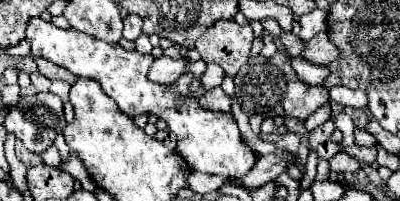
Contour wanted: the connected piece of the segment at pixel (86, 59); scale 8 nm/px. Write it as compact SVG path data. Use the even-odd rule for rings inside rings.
M33 17L27 25L27 41L31 45L33 57L43 57L53 61L55 65L71 71L81 79L95 79L101 89L115 99L119 109L129 117L137 117L143 113L159 115L159 119L167 121L169 129L177 135L177 151L187 161L193 171L203 171L211 175L227 175L241 177L245 175L255 161L259 159L239 135L239 127L233 115L205 111L199 107L197 99L189 99L171 91L171 85L151 83L147 79L147 71L153 63L153 55L141 55L137 51L125 51L121 45L111 45L101 39L89 37L75 29L59 29L41 17Z

